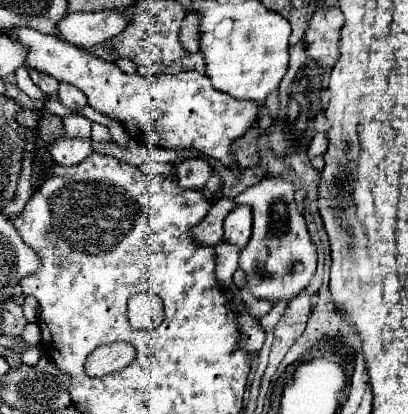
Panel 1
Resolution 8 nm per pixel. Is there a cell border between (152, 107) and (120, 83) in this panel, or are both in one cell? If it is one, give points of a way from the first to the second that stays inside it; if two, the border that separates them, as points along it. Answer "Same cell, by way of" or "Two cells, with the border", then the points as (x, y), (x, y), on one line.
Same cell, by way of (149, 106), (146, 97), (129, 79)

